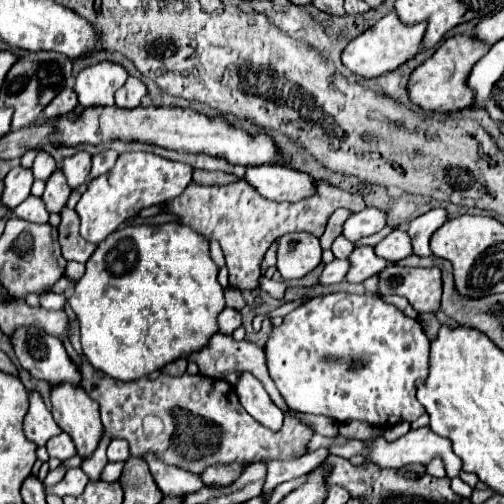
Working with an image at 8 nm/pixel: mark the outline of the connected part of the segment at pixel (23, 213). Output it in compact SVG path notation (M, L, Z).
M28 196L20 206L14 208L14 214L22 220L36 222L36 224L46 224L48 216L50 216L48 210L44 208L42 198L36 198L36 196Z

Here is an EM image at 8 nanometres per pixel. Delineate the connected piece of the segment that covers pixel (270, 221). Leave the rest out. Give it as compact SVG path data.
M238 180L228 186L204 186L192 182L180 196L176 196L176 200L166 202L166 212L178 216L180 224L184 222L204 238L220 242L226 266L230 270L230 286L236 290L258 288L260 262L270 244L276 240L276 236L282 236L286 232L308 232L320 238L324 234L328 218L338 208L360 212L366 208L366 204L362 196L344 192L342 188L332 186L326 180L316 180L316 192L308 196L308 200L298 202L264 200L244 180Z

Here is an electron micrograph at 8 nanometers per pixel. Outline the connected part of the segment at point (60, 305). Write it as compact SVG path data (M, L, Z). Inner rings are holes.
M48 293L40 296L40 306L47 310L63 310L67 298L64 293Z

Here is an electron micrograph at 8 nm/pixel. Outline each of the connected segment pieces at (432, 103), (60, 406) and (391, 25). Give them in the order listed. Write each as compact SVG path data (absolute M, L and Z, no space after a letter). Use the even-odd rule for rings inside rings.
M456 34L448 38L424 64L420 64L408 82L408 92L414 104L418 104L422 110L432 112L454 112L462 110L466 106L474 104L474 92L468 88L468 76L472 72L472 66L488 54L490 46L474 36Z
M54 384L50 402L54 420L66 434L70 434L78 456L88 458L104 432L98 404L78 384Z
M392 10L384 18L380 18L372 28L368 28L368 32L360 34L356 40L352 40L346 46L346 50L342 52L342 64L354 74L360 74L364 78L376 78L380 74L392 72L400 68L402 64L406 64L408 60L412 60L420 52L424 32L426 32L426 24L408 26L400 22L396 12Z

